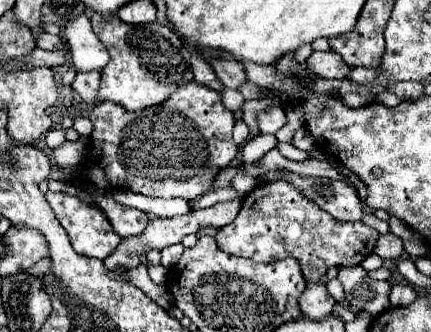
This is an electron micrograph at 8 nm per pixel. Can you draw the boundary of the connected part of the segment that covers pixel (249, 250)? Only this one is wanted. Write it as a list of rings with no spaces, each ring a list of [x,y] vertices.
[[[279,177],[269,183],[259,183],[251,193],[247,193],[239,215],[233,223],[217,229],[215,241],[221,251],[235,257],[253,259],[257,263],[273,263],[293,257],[299,261],[305,281],[315,283],[327,273],[329,267],[359,265],[373,253],[377,237],[379,233],[361,221],[343,223],[329,217],[329,213]]]

